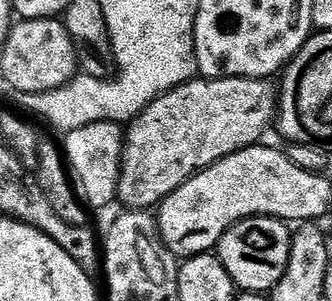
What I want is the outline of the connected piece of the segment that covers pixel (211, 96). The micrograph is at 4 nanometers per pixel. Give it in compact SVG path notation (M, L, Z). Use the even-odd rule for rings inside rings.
M197 77L181 87L159 95L141 115L137 115L124 131L124 149L120 154L120 183L116 186L119 202L128 209L152 209L159 205L178 185L202 169L214 165L230 153L259 144L268 126L278 115L278 91L262 79Z

